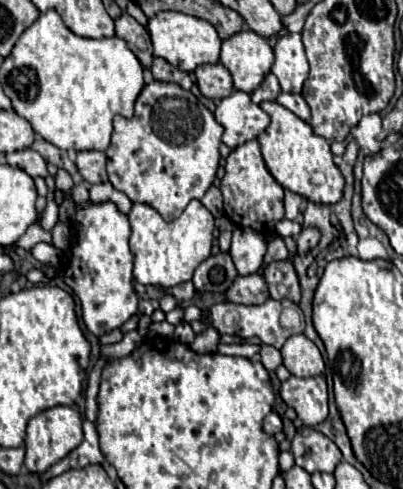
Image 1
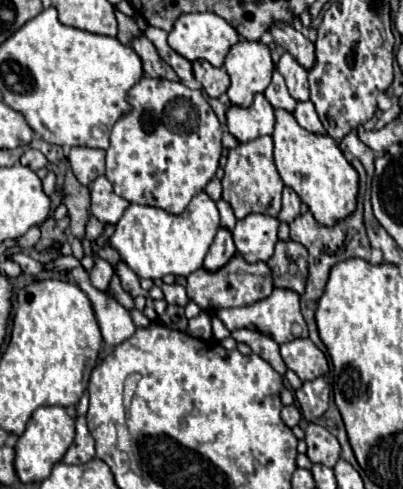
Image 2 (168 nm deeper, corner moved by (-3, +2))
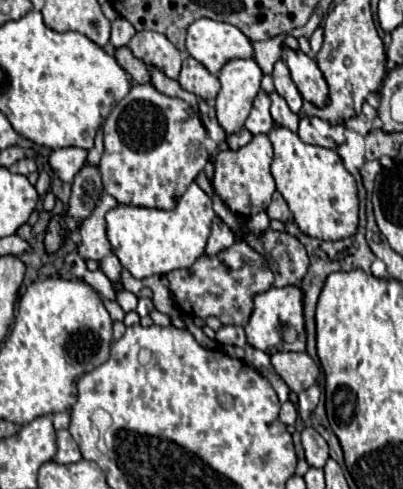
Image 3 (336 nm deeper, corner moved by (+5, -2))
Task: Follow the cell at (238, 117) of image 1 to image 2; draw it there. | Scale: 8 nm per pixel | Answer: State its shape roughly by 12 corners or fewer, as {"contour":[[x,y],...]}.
{"contour":[[262,94],[248,108],[228,106],[226,126],[238,142],[272,134],[274,108]]}

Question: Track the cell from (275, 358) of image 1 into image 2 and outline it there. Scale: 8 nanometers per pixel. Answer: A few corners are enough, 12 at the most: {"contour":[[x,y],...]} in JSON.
{"contour":[[234,330],[236,342],[248,344],[278,374],[286,372],[280,346],[256,330]]}

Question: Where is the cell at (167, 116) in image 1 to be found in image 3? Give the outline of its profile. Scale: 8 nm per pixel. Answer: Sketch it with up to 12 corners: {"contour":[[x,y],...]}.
{"contour":[[134,84],[104,122],[100,174],[120,204],[174,208],[204,170],[180,98]]}

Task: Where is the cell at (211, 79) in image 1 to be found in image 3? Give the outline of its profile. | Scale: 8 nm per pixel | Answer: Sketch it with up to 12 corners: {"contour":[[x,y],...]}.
{"contour":[[192,56],[184,58],[178,82],[202,100],[218,94],[220,82]]}

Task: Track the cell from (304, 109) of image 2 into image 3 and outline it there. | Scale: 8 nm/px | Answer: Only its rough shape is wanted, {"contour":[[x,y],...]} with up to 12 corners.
{"contour":[[300,118],[298,136],[306,144],[338,150],[344,124]]}

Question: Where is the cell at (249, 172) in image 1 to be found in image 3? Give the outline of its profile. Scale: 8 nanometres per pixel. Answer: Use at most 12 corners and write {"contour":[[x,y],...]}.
{"contour":[[256,134],[216,156],[212,186],[232,212],[254,216],[276,190],[272,144]]}

